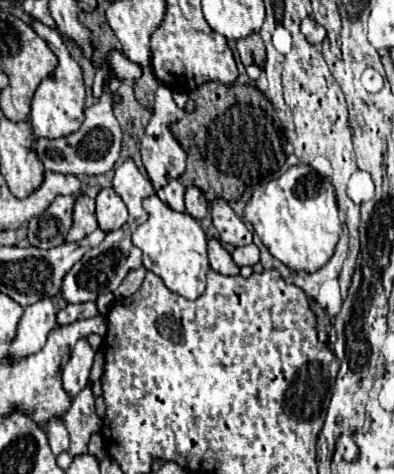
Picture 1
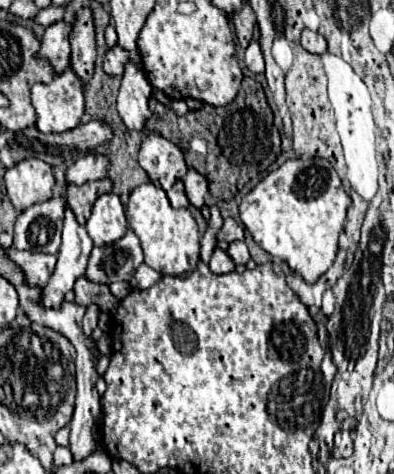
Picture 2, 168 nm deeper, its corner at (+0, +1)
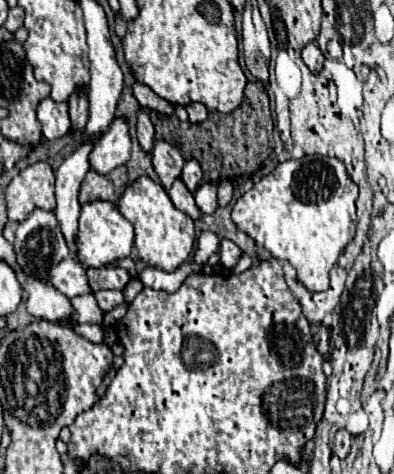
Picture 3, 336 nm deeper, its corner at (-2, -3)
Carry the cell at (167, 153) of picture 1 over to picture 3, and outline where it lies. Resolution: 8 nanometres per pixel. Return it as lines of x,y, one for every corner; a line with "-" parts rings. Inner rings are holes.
157,140
155,148
151,152
151,158
153,158
155,174
159,176
163,188
169,190
171,184
181,176
181,170
185,166
181,152
173,144
169,144
165,140

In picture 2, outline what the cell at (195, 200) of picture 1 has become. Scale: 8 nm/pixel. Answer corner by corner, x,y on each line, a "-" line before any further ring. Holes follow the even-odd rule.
189,168
187,176
183,178
183,184
185,184
185,192
187,192
187,198
189,202
195,206
195,208
201,208
205,204
205,196
207,196
207,178
203,174
199,174
195,168

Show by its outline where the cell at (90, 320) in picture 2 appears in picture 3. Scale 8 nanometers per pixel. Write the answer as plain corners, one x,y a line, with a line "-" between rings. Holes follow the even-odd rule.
101,290
95,294
95,300
97,300
101,312
107,314
109,310
113,310
117,304
123,302
123,294
119,290

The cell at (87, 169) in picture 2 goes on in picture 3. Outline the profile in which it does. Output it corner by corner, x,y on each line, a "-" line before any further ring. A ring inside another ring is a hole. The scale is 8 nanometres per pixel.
113,120
107,134
93,146
89,164
99,174
109,174
123,166
131,154
131,138
125,120

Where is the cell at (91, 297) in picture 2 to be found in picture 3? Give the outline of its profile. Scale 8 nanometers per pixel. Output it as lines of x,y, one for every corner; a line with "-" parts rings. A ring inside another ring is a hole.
87,268
87,282
93,292
99,290
123,290
129,282
129,274
123,268

